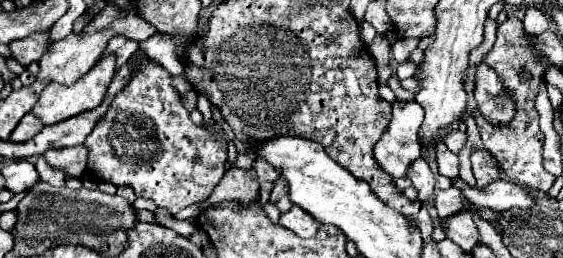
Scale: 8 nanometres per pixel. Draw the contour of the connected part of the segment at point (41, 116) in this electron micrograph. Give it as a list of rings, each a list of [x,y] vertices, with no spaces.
[[[105,57],[101,61],[95,63],[95,67],[85,73],[75,85],[55,85],[55,83],[49,83],[43,93],[39,95],[39,101],[33,105],[31,113],[35,113],[35,117],[43,123],[43,125],[53,125],[53,123],[59,123],[59,121],[65,121],[69,117],[75,117],[83,111],[91,111],[95,107],[101,105],[105,93],[107,93],[107,87],[111,83],[115,75],[115,57]]]

